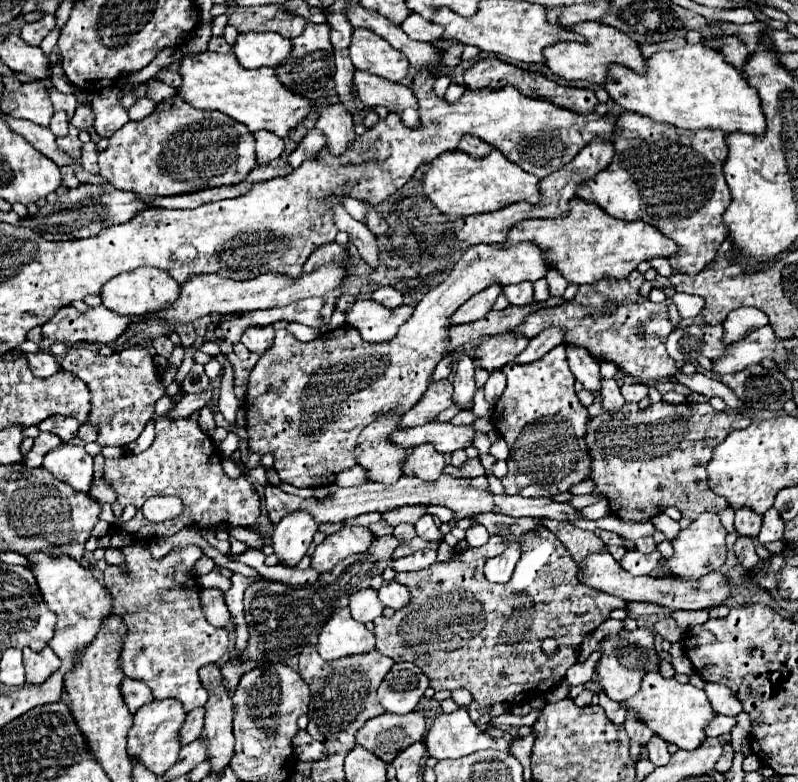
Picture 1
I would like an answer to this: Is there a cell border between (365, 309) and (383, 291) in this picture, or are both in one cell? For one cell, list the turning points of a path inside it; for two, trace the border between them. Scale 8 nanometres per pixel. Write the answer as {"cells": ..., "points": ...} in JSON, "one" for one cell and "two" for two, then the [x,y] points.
{"cells":"two","points":[[370,298],[374,302],[378,302],[378,304],[386,306],[386,308],[397,308],[398,306],[401,306],[404,303]]}

